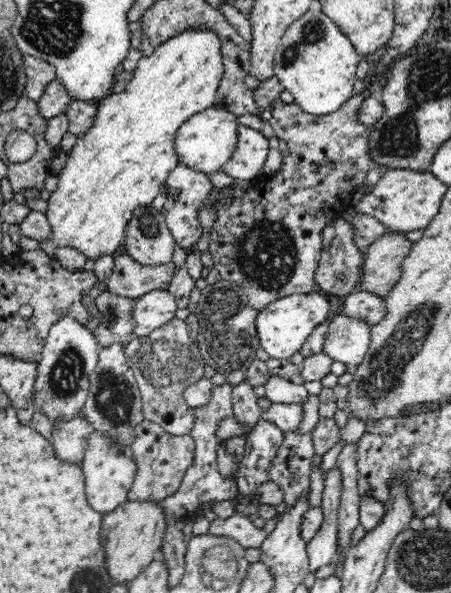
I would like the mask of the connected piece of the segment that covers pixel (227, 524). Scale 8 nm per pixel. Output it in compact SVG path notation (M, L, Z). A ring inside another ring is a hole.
M233 514L229 518L217 517L210 522L209 534L226 536L236 540L243 548L260 548L266 536L275 528L277 517L267 519L259 528L245 514Z

